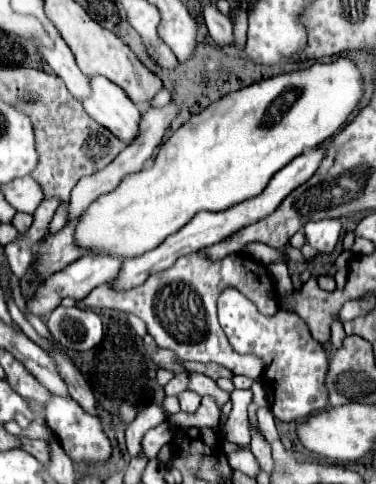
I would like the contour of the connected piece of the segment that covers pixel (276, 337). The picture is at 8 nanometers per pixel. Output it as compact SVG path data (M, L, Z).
M224 288L218 298L218 320L238 354L254 354L264 362L260 382L266 390L270 410L278 420L302 420L328 406L328 356L298 314L278 310L274 316L264 316L240 290Z

